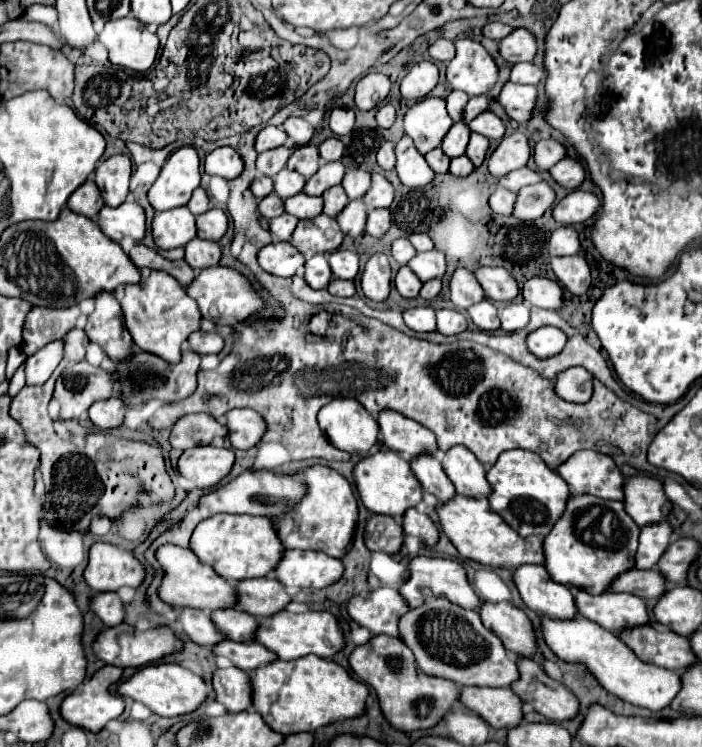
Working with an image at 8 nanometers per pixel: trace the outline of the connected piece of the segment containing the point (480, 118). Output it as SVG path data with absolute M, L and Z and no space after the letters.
M485 111L481 115L477 115L471 123L469 129L475 133L481 133L489 139L501 139L505 135L505 125L503 121L493 113L493 111Z

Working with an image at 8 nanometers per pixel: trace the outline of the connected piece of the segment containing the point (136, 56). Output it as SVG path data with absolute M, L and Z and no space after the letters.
M133 15L109 21L99 33L99 41L109 49L109 61L113 65L131 71L147 71L159 51L157 35Z

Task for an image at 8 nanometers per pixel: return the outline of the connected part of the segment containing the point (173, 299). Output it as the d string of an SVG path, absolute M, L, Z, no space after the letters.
M149 271L149 275L143 273L139 285L127 285L123 291L121 307L125 325L139 351L153 353L169 363L179 363L183 343L193 331L199 331L201 325L201 313L195 299L187 297L185 287L163 271Z

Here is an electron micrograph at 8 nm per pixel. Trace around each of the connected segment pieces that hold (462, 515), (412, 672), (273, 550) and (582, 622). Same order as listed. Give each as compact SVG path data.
M457 495L453 501L439 505L439 523L445 535L451 539L451 543L457 547L457 551L481 565L487 567L499 567L499 569L509 569L515 571L521 565L543 565L543 539L539 537L519 537L515 529L511 529L497 513L491 513L487 499L471 499Z
M377 635L369 643L355 647L355 651L349 657L349 665L361 681L375 689L387 721L401 731L435 727L459 701L457 685L447 679L425 675L417 667L411 649L403 645L403 641L397 637Z
M223 513L213 515L195 527L191 537L191 551L227 581L243 581L273 575L275 565L283 559L285 547L275 535L275 525L271 523L271 519Z
M581 615L573 621L557 621L557 619L543 617L541 633L545 643L563 661L583 663L609 693L617 695L619 699L631 705L645 707L649 711L661 711L669 707L669 703L675 699L675 695L681 689L681 675L677 671L667 671L663 667L643 663L639 657L635 657L631 649L627 649L627 645L623 645L623 641L615 633L603 629L601 625Z

